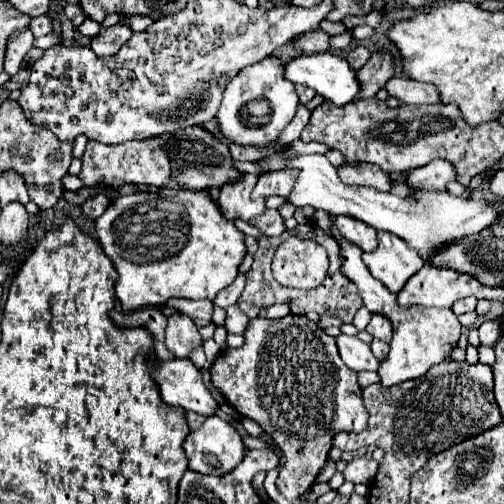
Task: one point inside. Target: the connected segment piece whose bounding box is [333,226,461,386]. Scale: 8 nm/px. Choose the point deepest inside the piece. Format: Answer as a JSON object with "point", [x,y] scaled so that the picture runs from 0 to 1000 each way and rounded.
{"point":[837,669]}

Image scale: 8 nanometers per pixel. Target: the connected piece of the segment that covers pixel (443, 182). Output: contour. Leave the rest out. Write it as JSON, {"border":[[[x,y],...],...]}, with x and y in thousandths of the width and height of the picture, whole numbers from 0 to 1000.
{"border":[[[867,313],[835,333],[823,333],[812,341],[808,361],[819,373],[843,373],[843,377],[887,377],[887,365],[899,361],[903,337],[895,321],[883,321],[879,313]]]}

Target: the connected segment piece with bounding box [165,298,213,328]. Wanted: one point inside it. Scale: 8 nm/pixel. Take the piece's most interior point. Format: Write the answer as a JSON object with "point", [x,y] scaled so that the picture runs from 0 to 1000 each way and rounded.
{"point":[395,617]}

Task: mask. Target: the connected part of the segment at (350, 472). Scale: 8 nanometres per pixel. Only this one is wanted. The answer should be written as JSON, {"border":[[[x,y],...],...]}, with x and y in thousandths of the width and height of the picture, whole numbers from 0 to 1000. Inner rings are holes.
{"border":[[[716,905],[716,909],[704,909],[704,913],[696,913],[696,917],[688,921],[688,929],[681,933],[681,944],[685,944],[685,952],[700,956],[704,964],[708,964],[708,960],[728,960],[728,964],[736,964],[736,960],[740,960],[740,948],[744,948],[744,940],[748,940],[748,925],[752,925],[752,921],[748,921],[740,909]]]}

